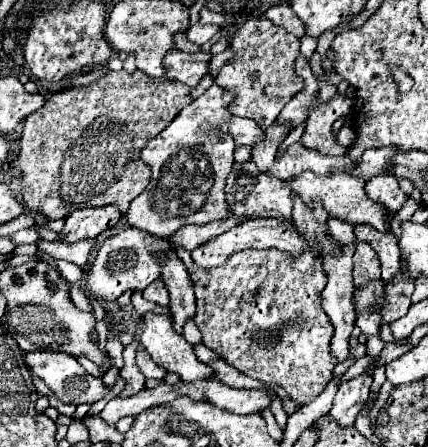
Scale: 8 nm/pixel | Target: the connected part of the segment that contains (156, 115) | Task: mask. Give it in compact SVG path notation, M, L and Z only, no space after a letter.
M111 70L93 84L51 94L39 110L25 118L21 132L17 162L23 174L25 206L49 220L65 218L79 208L109 204L125 214L131 200L149 182L149 168L141 162L139 150L211 84L211 74L205 74L195 88L189 88L151 78L141 70L133 74Z

